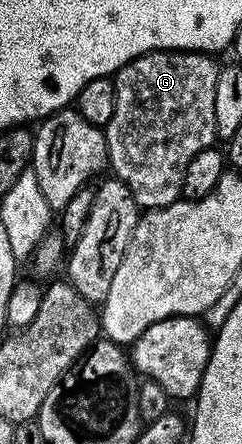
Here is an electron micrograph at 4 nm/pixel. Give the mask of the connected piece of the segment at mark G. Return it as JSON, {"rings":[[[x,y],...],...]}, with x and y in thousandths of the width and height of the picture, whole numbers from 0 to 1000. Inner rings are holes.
{"rings":[[[649,115],[636,119],[595,119],[579,128],[562,128],[537,142],[521,142],[471,169],[479,185],[479,230],[471,232],[471,259],[455,259],[455,277],[426,284],[430,318],[446,324],[438,347],[442,369],[463,369],[475,405],[521,412],[521,421],[537,421],[545,446],[562,450],[583,473],[624,475],[636,471],[682,471],[690,462],[748,450],[756,430],[756,399],[773,381],[773,372],[826,340],[851,340],[880,333],[897,324],[901,311],[888,291],[888,250],[884,227],[888,207],[901,194],[913,149],[893,146],[897,131],[888,126],[831,119],[822,115]]]}

